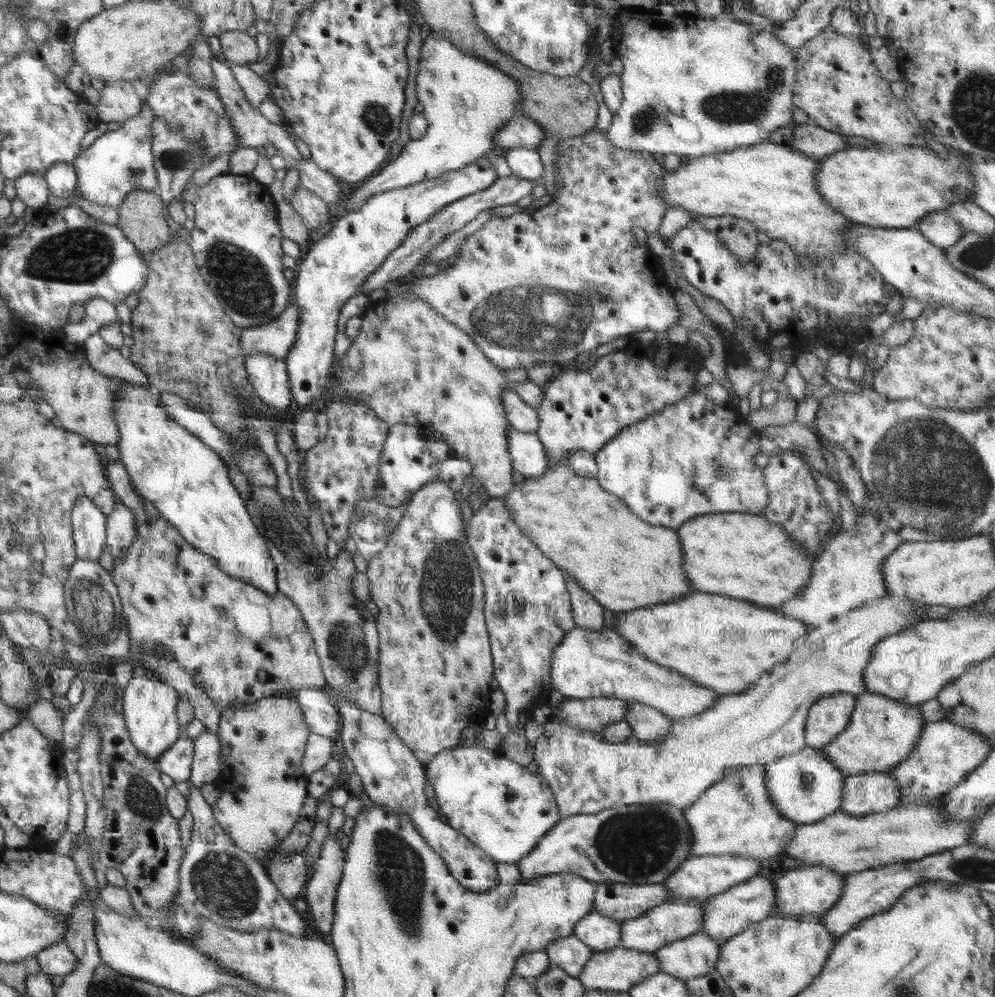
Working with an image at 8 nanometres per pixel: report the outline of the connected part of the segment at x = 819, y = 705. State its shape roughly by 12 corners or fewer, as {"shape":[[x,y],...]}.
{"shape":[[854,693],[825,695],[808,711],[805,741],[820,749],[844,732]]}

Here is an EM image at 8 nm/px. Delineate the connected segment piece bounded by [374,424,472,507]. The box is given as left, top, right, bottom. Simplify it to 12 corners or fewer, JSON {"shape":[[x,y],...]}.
{"shape":[[390,427],[374,501],[398,507],[432,479],[461,492],[464,458],[432,458],[423,429]]}

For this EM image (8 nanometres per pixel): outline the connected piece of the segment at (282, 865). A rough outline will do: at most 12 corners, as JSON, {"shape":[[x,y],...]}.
{"shape":[[305,852],[274,854],[265,868],[290,900],[308,878]]}

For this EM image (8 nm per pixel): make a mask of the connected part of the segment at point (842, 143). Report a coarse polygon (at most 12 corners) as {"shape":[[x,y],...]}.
{"shape":[[793,125],[787,144],[818,159],[848,148],[844,134]]}

